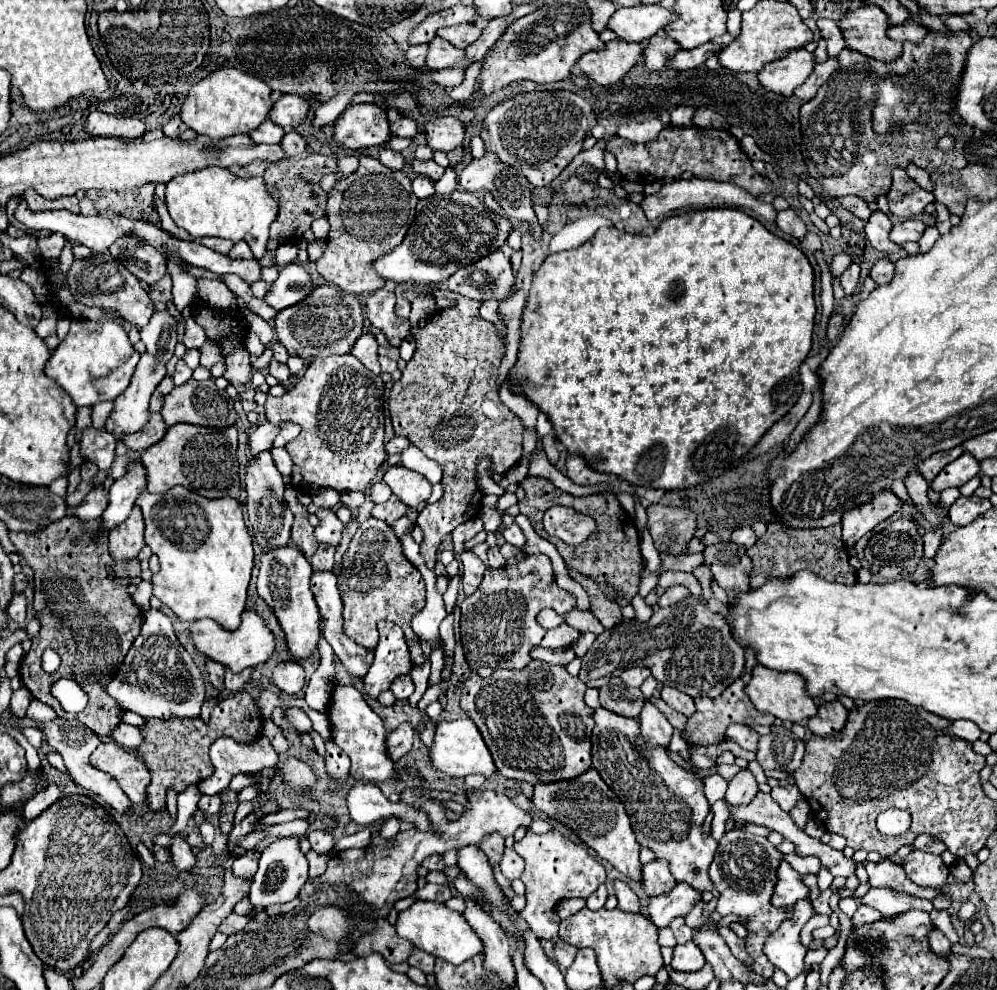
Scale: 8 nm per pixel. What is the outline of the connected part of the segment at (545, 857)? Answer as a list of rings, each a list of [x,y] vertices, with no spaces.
[[[550,830],[546,834],[526,832],[526,836],[514,844],[514,850],[524,858],[524,872],[520,880],[526,886],[526,906],[520,910],[520,916],[528,922],[528,928],[540,938],[550,940],[554,944],[554,962],[562,972],[572,966],[578,948],[566,944],[558,936],[558,916],[554,914],[554,906],[564,898],[588,898],[600,884],[606,880],[604,866],[588,854],[584,846],[574,844],[558,830]]]

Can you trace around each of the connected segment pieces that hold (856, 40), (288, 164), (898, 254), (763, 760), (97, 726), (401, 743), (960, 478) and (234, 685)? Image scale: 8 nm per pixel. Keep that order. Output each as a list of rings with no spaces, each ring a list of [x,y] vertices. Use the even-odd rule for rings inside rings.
[[[862,4],[858,10],[848,10],[838,26],[850,50],[880,62],[894,62],[900,56],[902,42],[886,38],[888,16],[878,6]]]
[[[310,154],[302,158],[284,158],[278,162],[250,162],[248,166],[236,168],[236,174],[242,174],[246,178],[250,176],[262,176],[266,180],[266,188],[280,202],[280,214],[276,222],[270,226],[269,240],[273,239],[281,244],[295,244],[310,228],[312,220],[326,214],[326,192],[320,188],[320,178],[324,174],[336,172],[336,160],[332,156],[322,154]]]
[[[880,210],[872,212],[872,216],[870,216],[868,224],[866,224],[868,242],[872,244],[872,248],[884,252],[890,262],[898,262],[900,258],[906,256],[906,252],[904,252],[904,248],[900,248],[898,244],[894,244],[890,240],[890,236],[888,236],[890,230],[892,230],[892,220]]]
[[[772,726],[772,732],[762,736],[758,742],[758,752],[756,752],[756,760],[760,762],[760,766],[764,770],[786,770],[786,772],[794,772],[800,766],[800,760],[804,756],[804,742],[800,738],[796,738],[788,728],[784,726]]]
[[[64,516],[62,520],[52,522],[52,526],[40,530],[40,532],[8,532],[12,544],[16,546],[18,552],[24,554],[28,566],[34,570],[34,610],[40,612],[40,632],[38,636],[32,640],[32,648],[30,652],[24,656],[22,664],[20,664],[20,676],[24,686],[30,690],[30,694],[40,700],[42,704],[52,706],[52,696],[50,696],[50,684],[56,678],[74,678],[82,690],[88,694],[88,708],[84,708],[80,714],[76,714],[76,718],[80,722],[84,722],[88,728],[92,728],[98,736],[110,736],[114,732],[114,728],[122,722],[122,714],[124,708],[120,704],[116,704],[116,700],[112,700],[112,696],[106,692],[106,684],[116,676],[118,672],[118,664],[122,664],[126,652],[130,650],[132,642],[136,640],[136,636],[140,634],[140,626],[142,626],[142,612],[140,608],[134,604],[134,600],[130,598],[130,594],[126,592],[128,586],[128,578],[122,580],[112,580],[108,576],[106,568],[106,558],[110,558],[108,554],[108,534],[104,538],[100,538],[100,542],[90,542],[90,532],[96,530],[94,526],[100,526],[100,520],[96,522],[80,522],[78,518],[72,516]],[[44,648],[52,648],[58,652],[62,664],[54,674],[44,674],[38,672],[40,668],[40,656],[44,652]]]
[[[402,724],[394,732],[390,732],[386,736],[388,756],[392,760],[400,760],[404,754],[408,754],[412,748],[412,736],[414,736],[414,728],[410,724]]]
[[[964,452],[960,458],[956,458],[954,462],[950,462],[932,482],[930,482],[930,490],[934,492],[942,492],[946,488],[960,488],[962,484],[966,484],[970,478],[974,478],[980,470],[980,462]]]
[[[246,668],[246,670],[242,670],[240,674],[232,674],[230,670],[226,670],[226,690],[232,690],[232,692],[236,692],[236,690],[242,690],[246,684],[248,684],[248,680],[250,680],[250,670]]]

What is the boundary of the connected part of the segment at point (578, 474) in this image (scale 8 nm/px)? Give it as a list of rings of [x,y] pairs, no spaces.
[[[568,456],[566,466],[568,466],[568,474],[566,476],[574,484],[580,484],[580,486],[594,486],[594,484],[602,484],[602,482],[610,480],[608,474],[596,474],[594,470],[588,470],[584,460],[576,458],[576,456]]]

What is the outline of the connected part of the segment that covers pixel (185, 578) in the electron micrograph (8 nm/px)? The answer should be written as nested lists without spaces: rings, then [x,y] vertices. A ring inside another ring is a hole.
[[[174,486],[164,494],[142,492],[136,500],[136,506],[140,506],[146,522],[144,542],[160,560],[160,572],[152,574],[154,596],[160,598],[162,604],[166,604],[182,620],[194,622],[200,618],[210,618],[218,622],[224,630],[236,630],[240,626],[240,616],[246,608],[246,592],[254,568],[252,540],[246,530],[238,500],[232,498],[206,500],[200,494],[192,494],[182,486]],[[200,506],[210,530],[200,530]]]

